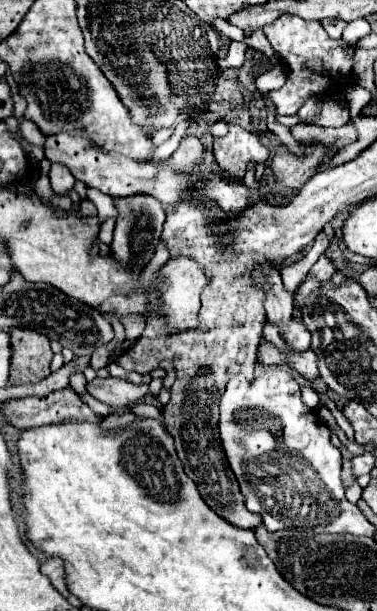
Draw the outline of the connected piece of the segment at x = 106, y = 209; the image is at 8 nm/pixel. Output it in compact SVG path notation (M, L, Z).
M87 188L87 198L97 207L97 215L101 223L110 217L117 217L117 208L112 197L97 189Z

